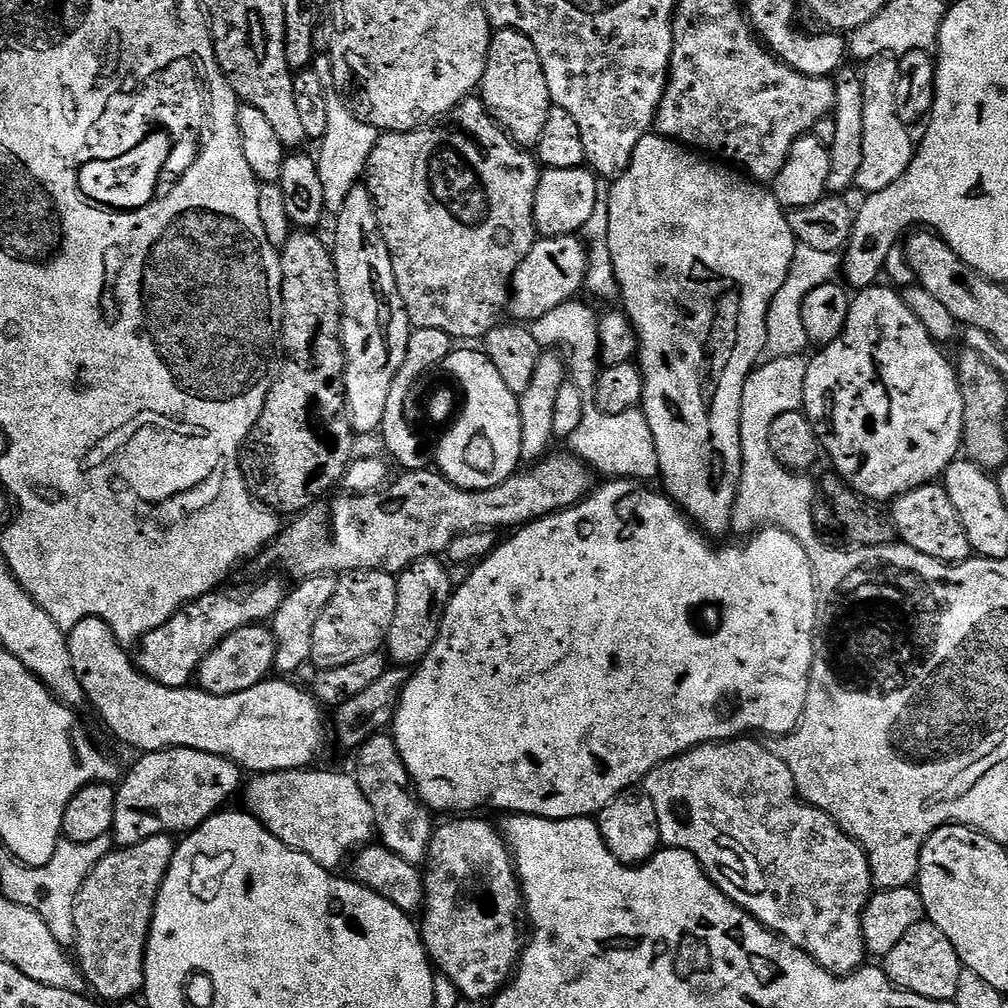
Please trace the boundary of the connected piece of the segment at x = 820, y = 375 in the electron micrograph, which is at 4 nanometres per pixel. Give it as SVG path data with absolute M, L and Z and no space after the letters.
M880 287L864 288L851 297L850 314L846 318L846 326L840 337L834 342L823 345L817 351L820 353L808 360L802 409L813 430L816 431L816 437L820 439L823 455L832 459L832 464L836 467L833 468L835 475L868 502L880 502L876 500L891 502L897 496L905 496L907 492L920 488L923 484L939 481L952 461L961 455L964 443L964 399L960 393L960 383L956 377L953 361L951 359L948 361L944 357L945 349L932 340L930 334L926 334L922 322L918 322L918 318L914 318L914 314L911 313L910 306L906 306L903 295L895 287Z

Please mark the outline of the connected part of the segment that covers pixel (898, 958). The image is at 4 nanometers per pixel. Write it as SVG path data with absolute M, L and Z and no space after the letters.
M930 922L913 926L907 931L898 941L898 946L882 957L882 967L891 984L922 998L955 1001L958 994L958 978L962 971L958 950L954 950L954 942L950 942L950 938L946 938L946 934Z

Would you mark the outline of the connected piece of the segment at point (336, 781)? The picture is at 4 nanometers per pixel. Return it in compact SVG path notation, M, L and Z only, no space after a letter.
M295 768L294 770L286 770L285 772L262 772L262 773L253 775L251 779L249 779L249 780L252 780L249 782L249 784L247 781L246 787L243 789L243 792L242 792L242 797L244 796L245 802L248 803L248 804L245 804L247 811L251 812L252 815L255 816L256 819L259 820L260 823L263 824L265 828L267 828L270 834L274 834L274 838L278 838L279 840L282 841L283 844L285 844L286 846L290 846L294 850L298 850L299 852L306 853L307 856L309 856L310 858L314 858L314 862L318 862L318 866L322 866L323 868L327 868L329 870L336 870L336 869L339 869L338 866L340 863L343 862L344 859L345 859L344 860L344 863L345 863L345 861L347 861L349 857L351 857L353 853L355 853L357 850L373 843L374 833L376 831L376 823L374 822L374 814L370 810L370 802L366 802L366 794L362 794L362 790L358 786L358 782L356 781L355 775L348 773L348 776L347 776L347 774L344 772L312 772L312 771L316 771L316 770L309 770L308 768Z

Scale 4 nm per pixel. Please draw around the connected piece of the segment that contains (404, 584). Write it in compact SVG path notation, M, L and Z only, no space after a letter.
M436 558L414 562L404 572L399 573L398 606L394 610L394 622L388 631L386 656L393 665L415 666L434 646L440 633L440 618L444 609L452 601L454 585L449 569Z

